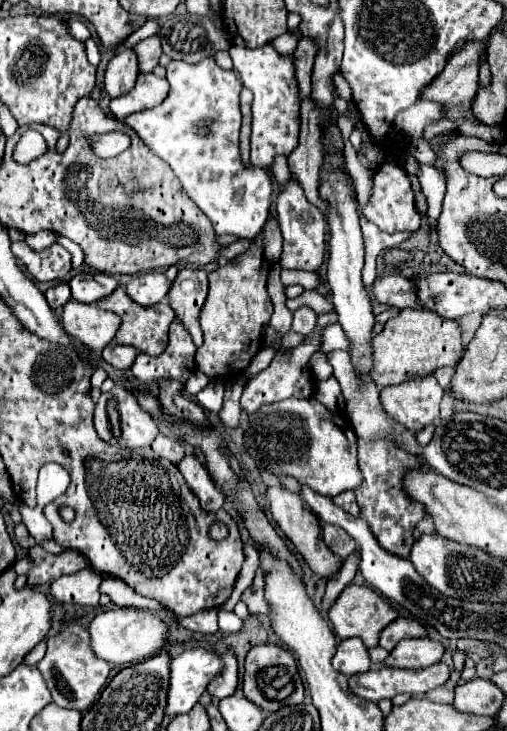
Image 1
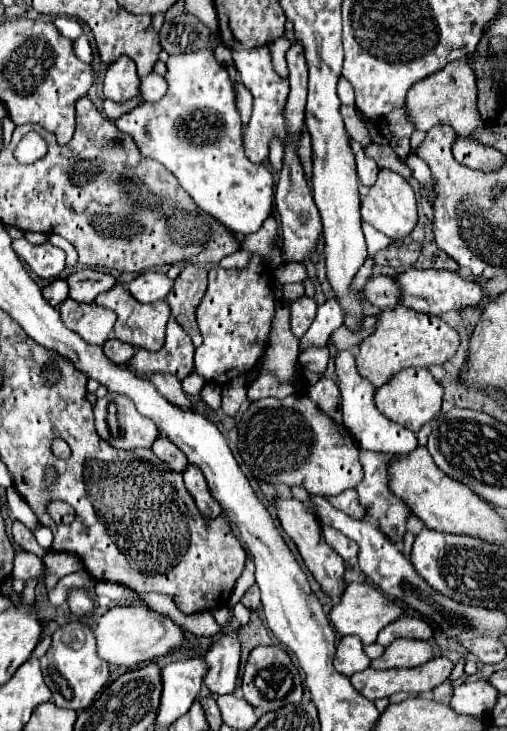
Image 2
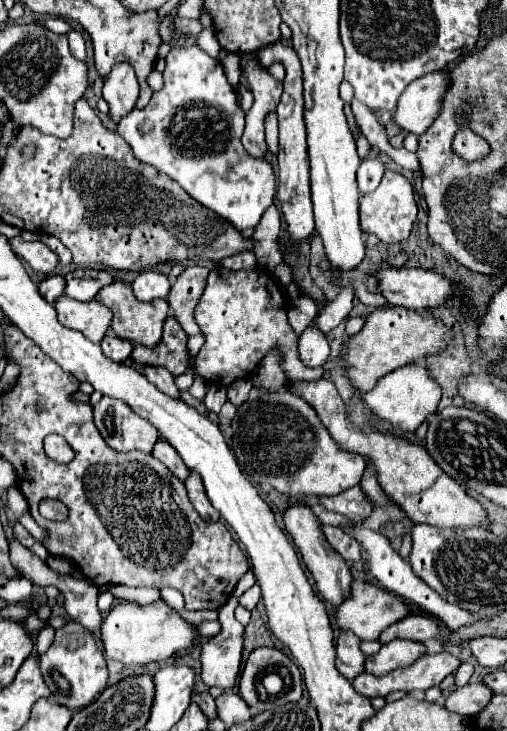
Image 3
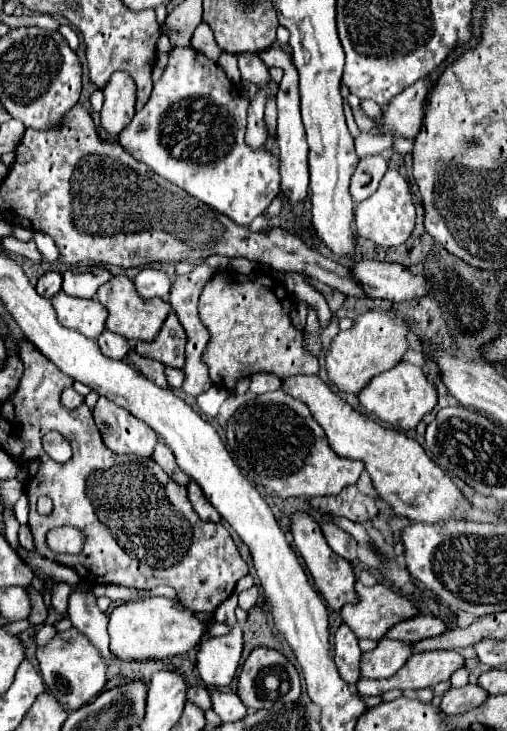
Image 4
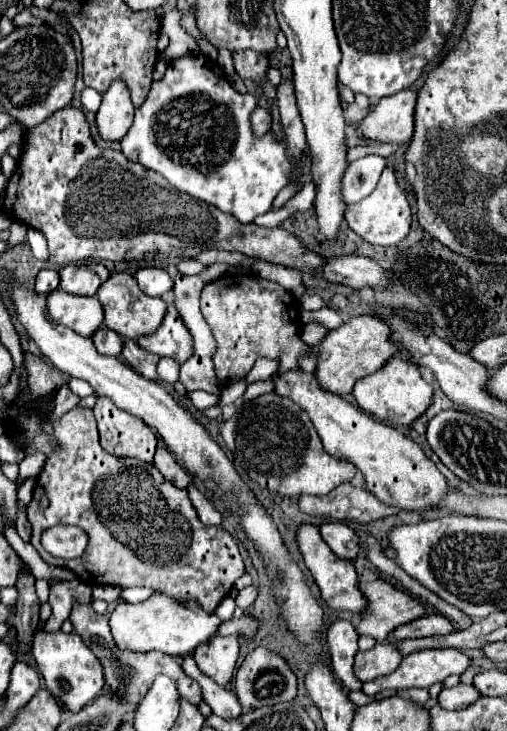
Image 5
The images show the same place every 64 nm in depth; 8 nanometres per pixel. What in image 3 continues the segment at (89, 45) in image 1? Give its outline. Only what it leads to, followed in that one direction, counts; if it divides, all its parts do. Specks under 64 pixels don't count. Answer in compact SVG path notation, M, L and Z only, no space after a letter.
M72 30L70 34L68 34L68 40L70 40L70 50L72 50L72 54L78 58L78 60L86 60L86 40L84 40L84 36L78 32L78 30Z

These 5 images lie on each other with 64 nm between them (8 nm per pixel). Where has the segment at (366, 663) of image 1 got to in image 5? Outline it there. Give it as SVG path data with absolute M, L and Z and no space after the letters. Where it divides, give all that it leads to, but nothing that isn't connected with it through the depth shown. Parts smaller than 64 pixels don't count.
M336 620L328 632L326 640L330 646L330 660L334 674L348 688L360 690L362 682L354 676L354 656L358 652L358 634L350 620Z

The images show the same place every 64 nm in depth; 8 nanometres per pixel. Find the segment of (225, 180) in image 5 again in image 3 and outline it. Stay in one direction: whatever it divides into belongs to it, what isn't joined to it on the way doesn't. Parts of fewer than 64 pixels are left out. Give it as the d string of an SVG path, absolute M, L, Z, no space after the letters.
M172 48L166 56L164 88L146 108L124 116L118 134L132 146L134 156L176 180L196 202L210 208L236 230L256 228L276 196L276 178L268 160L252 158L242 142L244 112L228 84L224 68L202 48Z

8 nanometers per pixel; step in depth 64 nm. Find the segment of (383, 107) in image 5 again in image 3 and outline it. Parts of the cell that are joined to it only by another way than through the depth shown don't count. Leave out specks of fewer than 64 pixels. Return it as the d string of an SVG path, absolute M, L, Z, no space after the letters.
M438 70L414 80L398 100L396 124L414 134L424 134L442 112L442 102L450 86L450 72Z

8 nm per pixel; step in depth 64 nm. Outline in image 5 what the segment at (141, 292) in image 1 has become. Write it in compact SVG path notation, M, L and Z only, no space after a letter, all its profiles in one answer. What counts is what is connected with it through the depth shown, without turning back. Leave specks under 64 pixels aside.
M140 268L136 280L146 296L162 296L172 290L172 278L162 268Z

